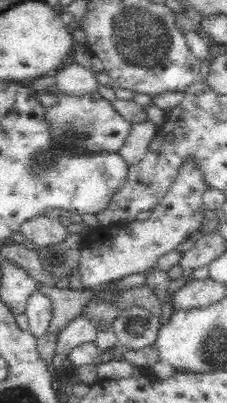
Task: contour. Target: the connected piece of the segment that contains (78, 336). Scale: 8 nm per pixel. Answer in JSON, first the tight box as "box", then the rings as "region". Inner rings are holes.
{"box":[56,317,96,358],"region":[[[76,317],[70,324],[66,325],[58,334],[56,339],[56,355],[67,358],[74,348],[80,344],[95,341],[96,328],[84,317]]]}

